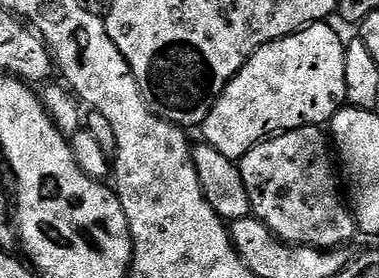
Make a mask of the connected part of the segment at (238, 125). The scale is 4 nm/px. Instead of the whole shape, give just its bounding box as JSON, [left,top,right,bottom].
[202,22,346,161]

